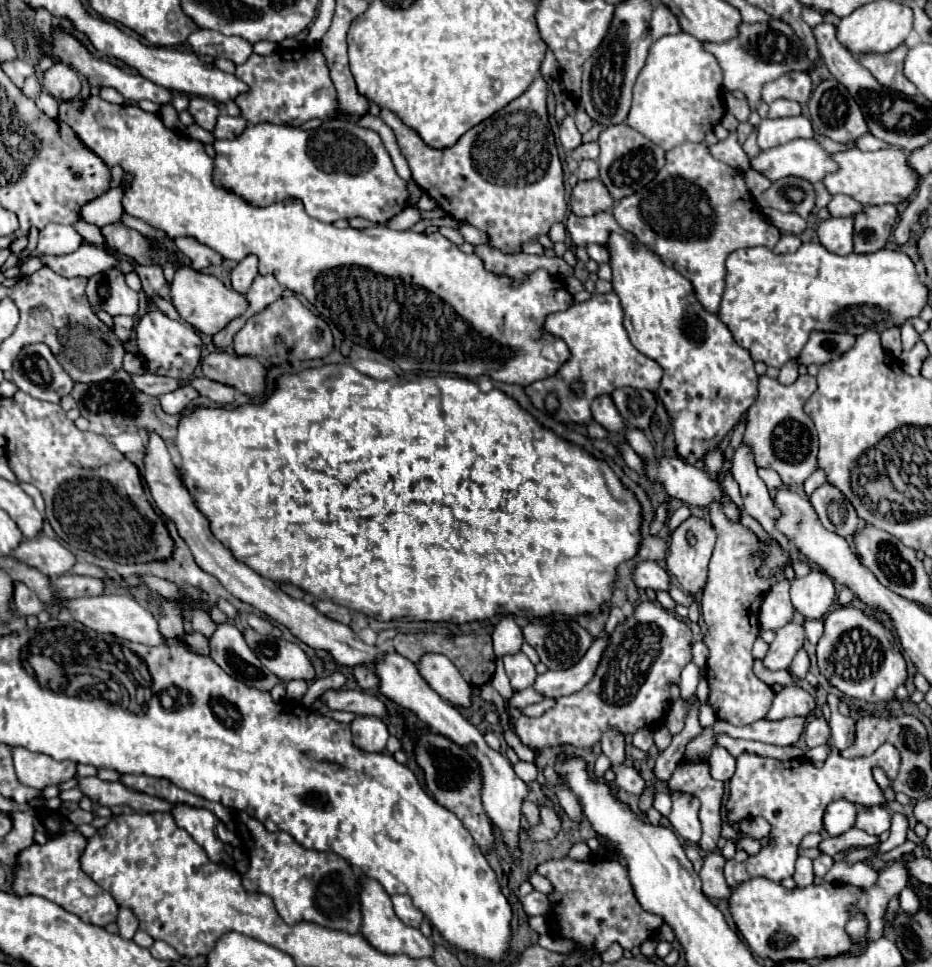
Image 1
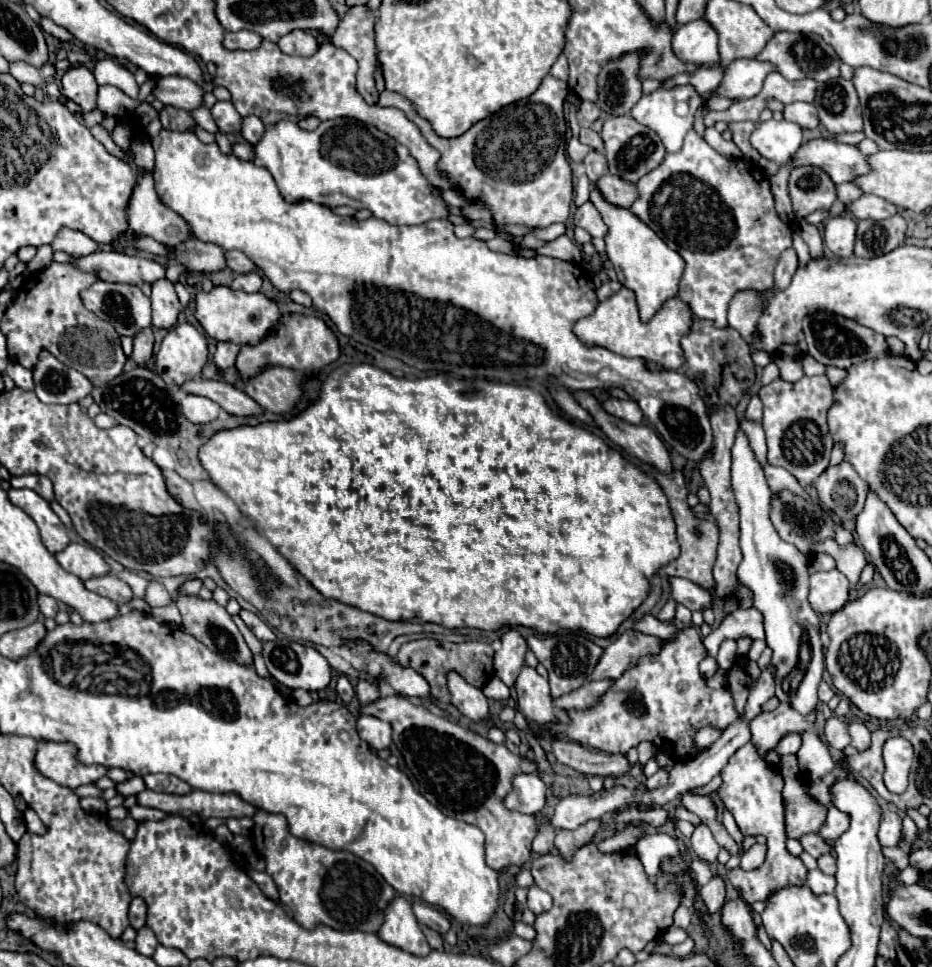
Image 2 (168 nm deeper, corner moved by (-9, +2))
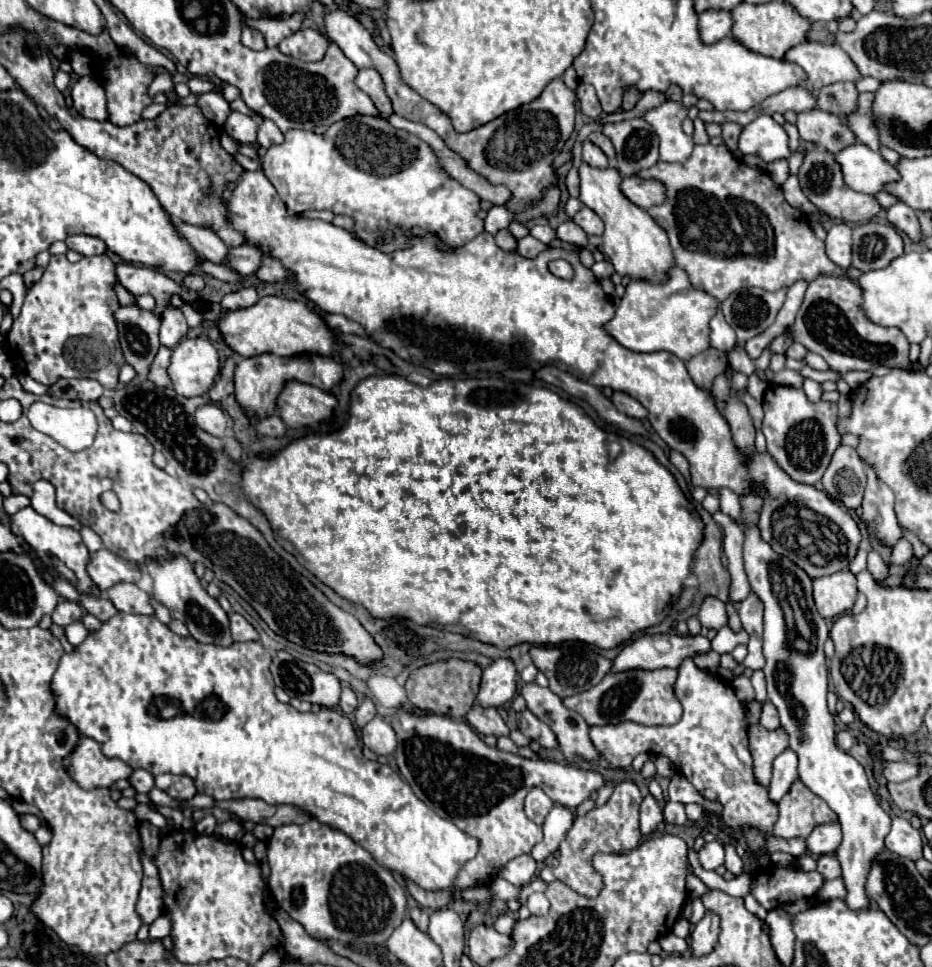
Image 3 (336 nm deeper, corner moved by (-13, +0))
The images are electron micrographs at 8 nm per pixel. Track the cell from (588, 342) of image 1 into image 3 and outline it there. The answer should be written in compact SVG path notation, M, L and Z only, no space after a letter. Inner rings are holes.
M672 266L668 270L668 280L664 284L630 280L630 284L626 286L626 294L620 306L616 308L616 316L606 324L606 330L628 350L668 350L686 362L692 356L710 348L708 322L712 320L712 314L716 314L716 298L704 294L704 290L696 290L688 282L688 274L684 274L680 266Z

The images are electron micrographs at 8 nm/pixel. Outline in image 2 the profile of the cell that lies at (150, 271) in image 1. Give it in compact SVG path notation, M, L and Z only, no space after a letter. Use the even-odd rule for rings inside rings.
M160 278L152 284L152 324L158 328L172 328L178 320L182 304L176 296L174 284L168 278Z

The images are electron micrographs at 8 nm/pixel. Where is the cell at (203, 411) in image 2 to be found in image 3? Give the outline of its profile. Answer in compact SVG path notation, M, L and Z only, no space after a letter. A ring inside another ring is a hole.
M204 404L196 410L196 424L216 438L222 438L226 434L226 422L226 414L214 404Z

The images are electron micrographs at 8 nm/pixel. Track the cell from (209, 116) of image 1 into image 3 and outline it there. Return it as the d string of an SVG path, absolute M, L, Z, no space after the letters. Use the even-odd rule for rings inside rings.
M232 112L224 124L224 130L242 144L254 144L258 134L258 122L240 112Z

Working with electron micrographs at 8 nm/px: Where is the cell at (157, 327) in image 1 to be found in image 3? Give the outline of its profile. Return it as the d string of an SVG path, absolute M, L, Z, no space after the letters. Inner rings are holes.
M186 338L172 350L168 376L184 398L204 396L220 372L218 350L206 338Z

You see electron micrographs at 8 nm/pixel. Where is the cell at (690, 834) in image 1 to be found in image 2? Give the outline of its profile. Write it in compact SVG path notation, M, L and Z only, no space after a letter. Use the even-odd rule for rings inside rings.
M696 824L690 842L692 842L694 852L702 860L706 860L706 862L714 862L716 860L720 846L716 844L716 840L714 840L714 836L712 836L712 832L710 832L710 828L706 824Z

